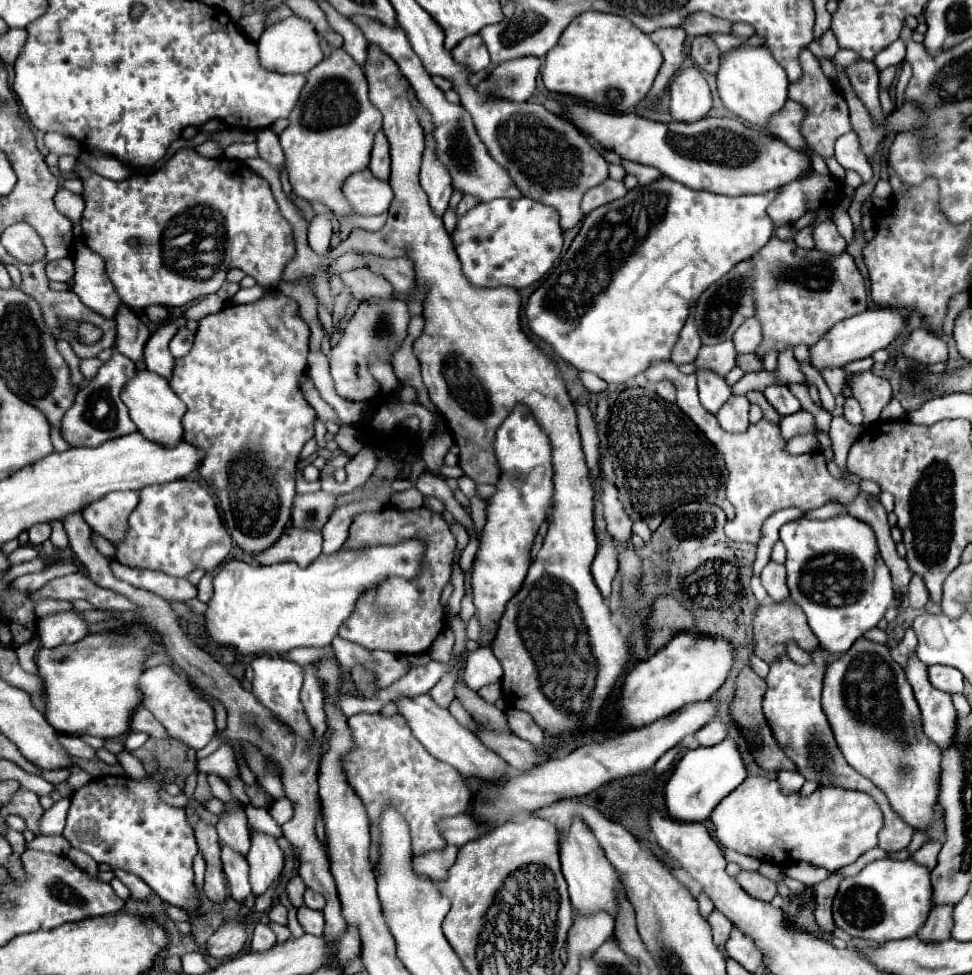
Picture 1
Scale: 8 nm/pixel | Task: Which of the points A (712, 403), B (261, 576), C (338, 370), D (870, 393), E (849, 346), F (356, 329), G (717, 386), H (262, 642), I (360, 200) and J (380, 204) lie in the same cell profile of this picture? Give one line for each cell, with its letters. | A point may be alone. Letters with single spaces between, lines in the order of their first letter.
A G
B H
C F
D
E
I J

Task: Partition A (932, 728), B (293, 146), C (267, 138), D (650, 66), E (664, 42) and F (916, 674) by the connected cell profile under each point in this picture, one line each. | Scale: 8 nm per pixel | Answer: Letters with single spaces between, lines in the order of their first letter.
A F
B
C
D
E

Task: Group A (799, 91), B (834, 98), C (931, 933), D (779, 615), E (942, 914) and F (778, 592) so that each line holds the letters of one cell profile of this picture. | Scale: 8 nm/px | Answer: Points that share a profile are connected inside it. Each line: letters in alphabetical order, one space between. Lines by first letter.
A B
C E
D
F

